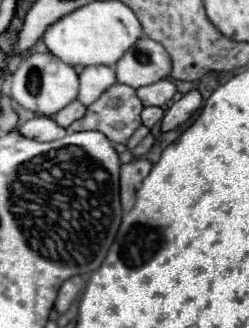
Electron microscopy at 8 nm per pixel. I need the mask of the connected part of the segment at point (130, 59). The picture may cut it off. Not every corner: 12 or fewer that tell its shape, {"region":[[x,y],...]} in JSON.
{"region":[[139,37],[117,61],[117,81],[133,89],[171,73],[161,43]]}

